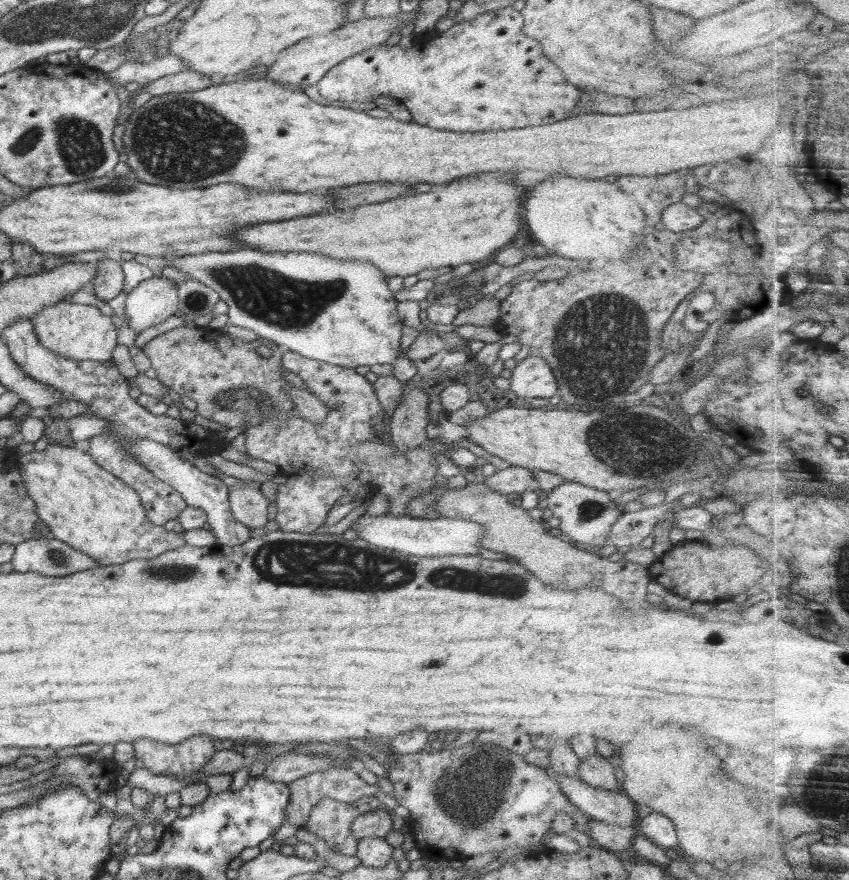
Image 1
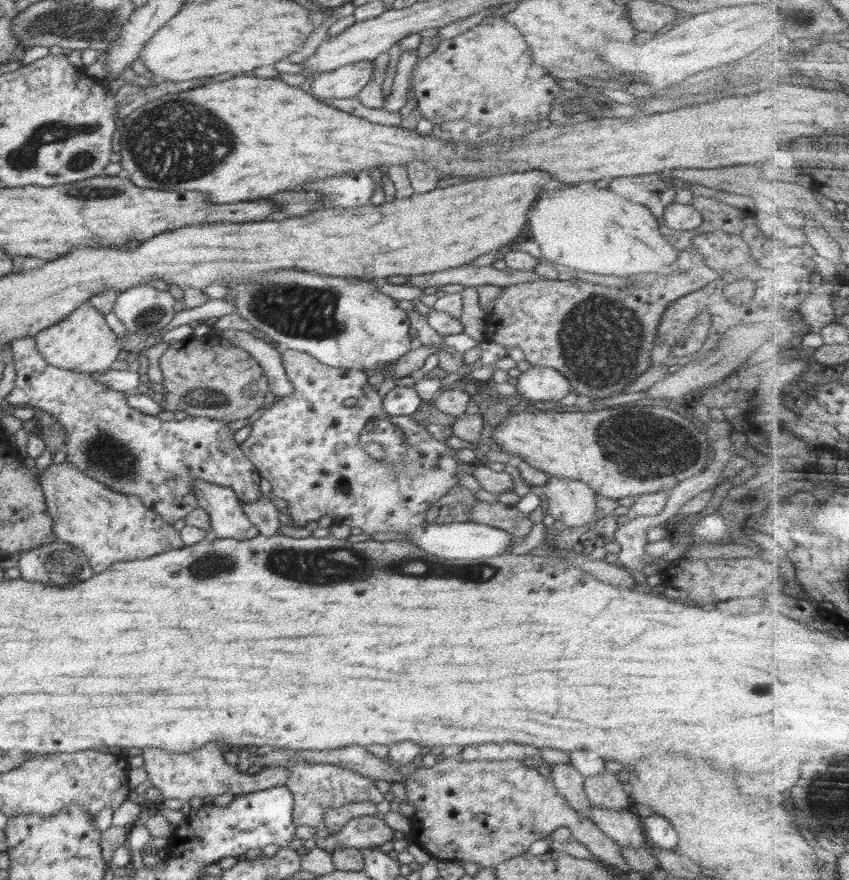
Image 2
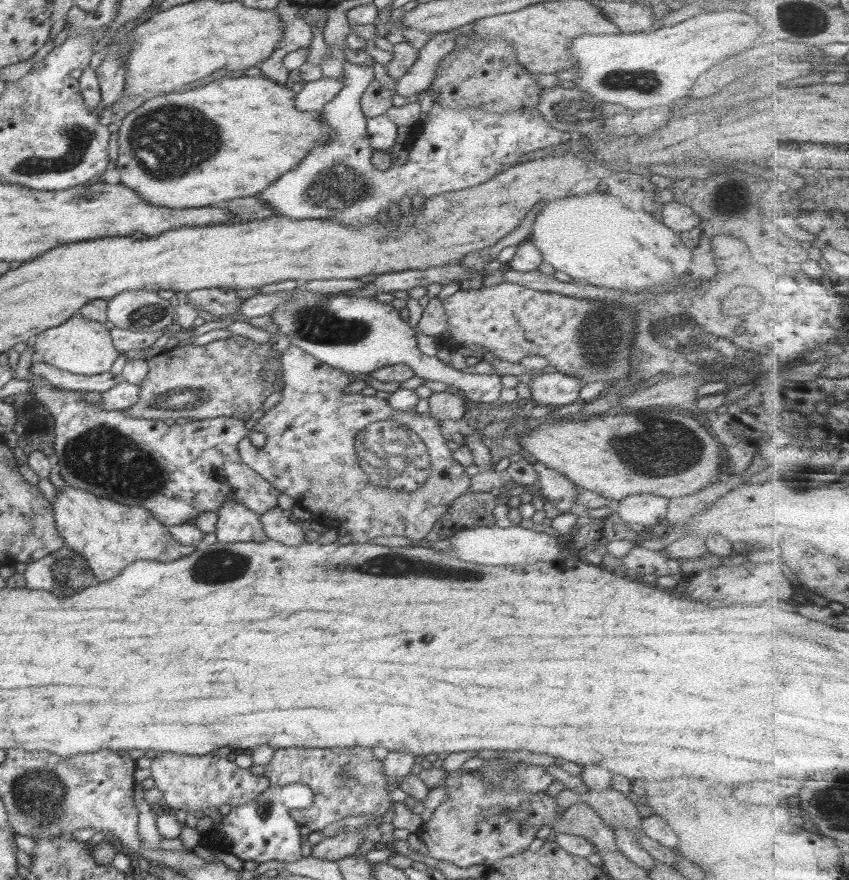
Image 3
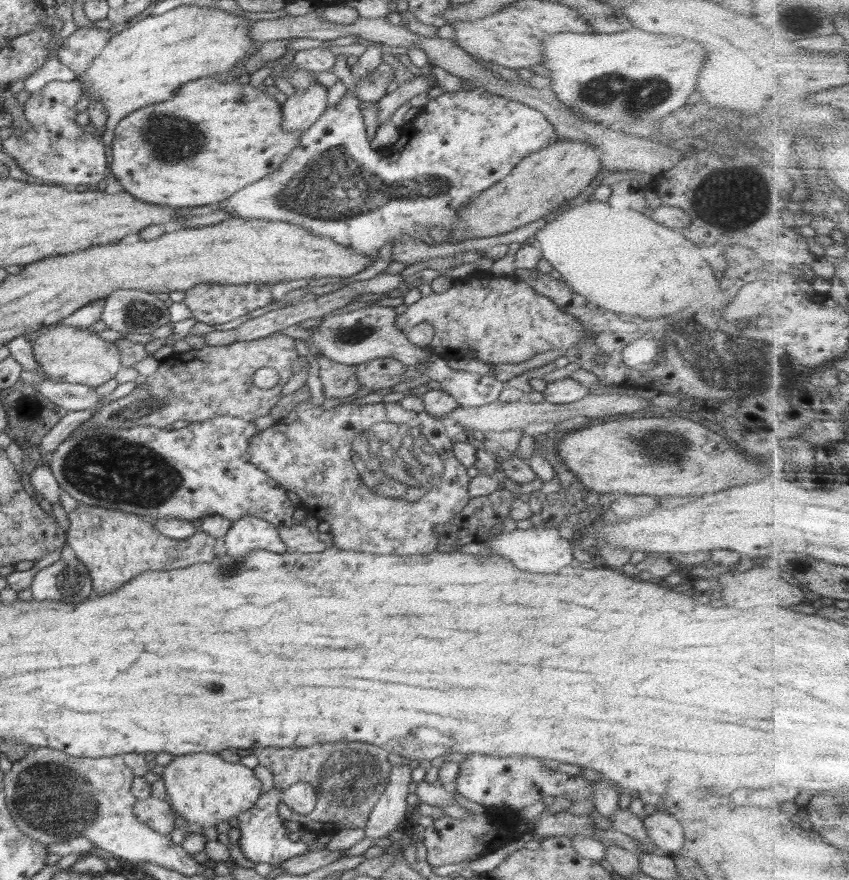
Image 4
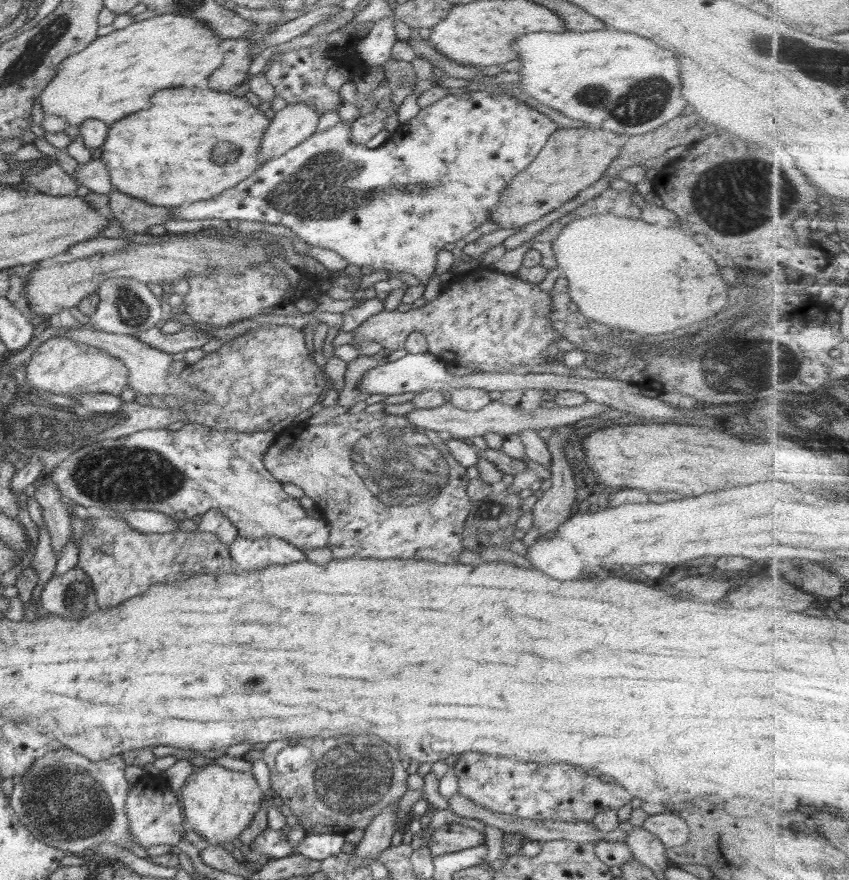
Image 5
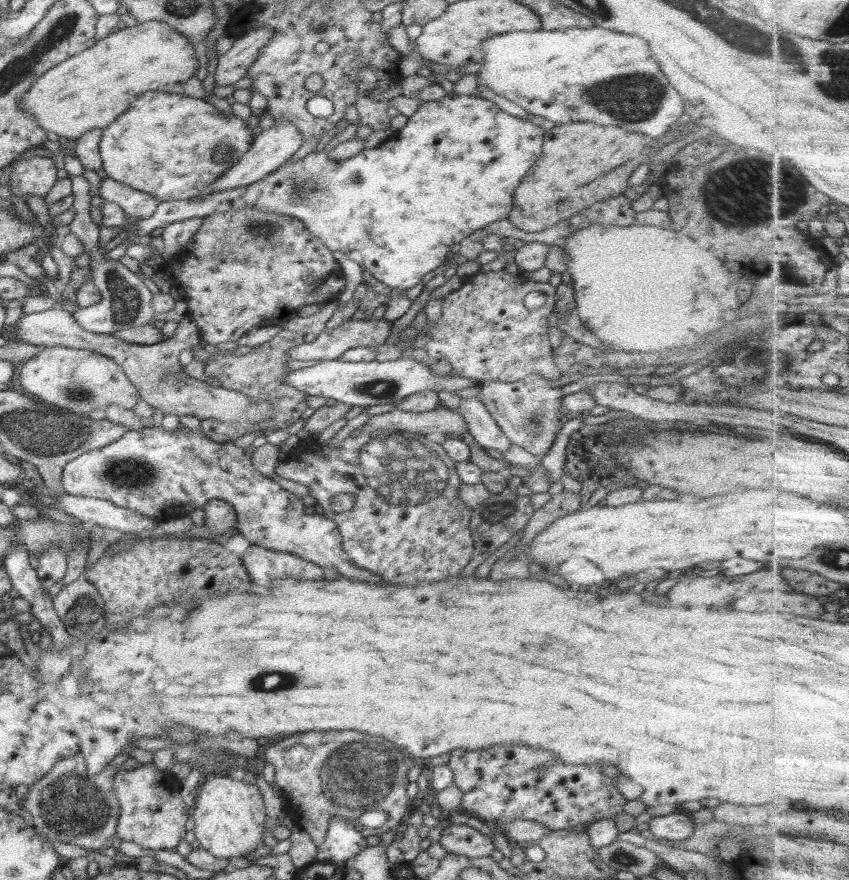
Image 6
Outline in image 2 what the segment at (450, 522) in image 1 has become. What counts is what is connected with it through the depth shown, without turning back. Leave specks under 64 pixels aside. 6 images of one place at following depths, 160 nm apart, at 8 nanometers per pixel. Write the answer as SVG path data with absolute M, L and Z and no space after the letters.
M474 520L470 522L451 522L450 524L424 524L411 528L407 533L406 542L416 544L424 553L440 558L456 558L456 561L466 560L490 560L496 556L504 556L510 554L515 546L514 537L509 532L476 523Z

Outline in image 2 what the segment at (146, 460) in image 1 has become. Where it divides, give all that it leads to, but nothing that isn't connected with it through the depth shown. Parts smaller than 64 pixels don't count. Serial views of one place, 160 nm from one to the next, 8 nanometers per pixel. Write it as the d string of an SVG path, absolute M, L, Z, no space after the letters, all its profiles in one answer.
M200 479L191 482L191 489L199 506L209 514L218 540L249 540L259 534L258 527L243 513L243 503L232 489Z

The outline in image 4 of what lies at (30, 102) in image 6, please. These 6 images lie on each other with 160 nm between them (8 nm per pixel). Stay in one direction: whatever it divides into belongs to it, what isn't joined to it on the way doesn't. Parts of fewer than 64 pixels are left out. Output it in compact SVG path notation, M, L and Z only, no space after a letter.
M181 5L112 34L84 75L76 75L74 80L80 85L80 96L87 93L89 102L100 102L107 111L106 130L100 137L103 145L110 148L116 126L134 110L168 100L190 80L232 71L255 43L248 31L249 20L240 15L215 7Z

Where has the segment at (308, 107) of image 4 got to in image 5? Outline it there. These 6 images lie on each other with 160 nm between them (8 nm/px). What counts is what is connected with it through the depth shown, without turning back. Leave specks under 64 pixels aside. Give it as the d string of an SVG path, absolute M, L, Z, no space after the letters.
M308 104L287 105L270 116L270 125L260 145L261 159L264 162L305 142L316 131L319 122L318 113L308 108Z

